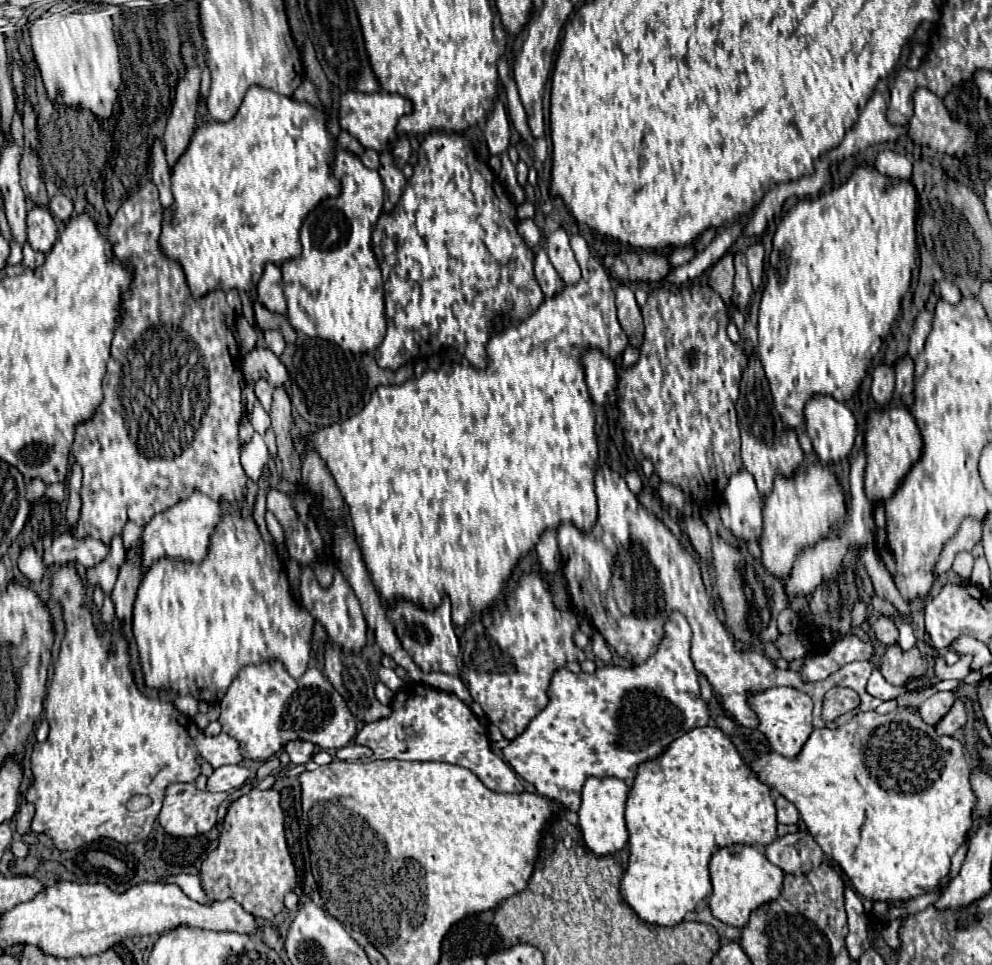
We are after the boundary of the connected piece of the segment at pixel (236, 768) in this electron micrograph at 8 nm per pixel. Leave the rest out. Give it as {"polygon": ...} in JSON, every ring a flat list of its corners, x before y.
{"polygon":[[223,765,213,769,207,777,207,791,233,791,249,779,249,771,243,765]]}

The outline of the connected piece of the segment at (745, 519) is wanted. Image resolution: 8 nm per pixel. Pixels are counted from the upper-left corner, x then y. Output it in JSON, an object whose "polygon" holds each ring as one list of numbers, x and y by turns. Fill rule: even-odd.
{"polygon":[[741,469,735,477,731,477,723,493,723,502,719,507,721,521,739,539,739,535,745,533,759,533,761,509,763,499,755,487,755,479,751,473]]}

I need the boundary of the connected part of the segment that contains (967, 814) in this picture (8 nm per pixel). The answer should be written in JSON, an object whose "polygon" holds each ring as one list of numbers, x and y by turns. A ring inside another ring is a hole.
{"polygon":[[897,707,895,711,885,713,885,715,879,715,875,711,859,713,847,725,843,725,839,729,827,729,827,727,825,729,815,729,811,733,809,741,805,743,803,751,797,755,797,759,787,759,787,757,783,757,775,751,771,751,767,755,749,755,747,763,755,773,759,773,759,777,769,787,775,787,785,799,789,799,797,807,801,819,805,821,809,833,815,837,815,841,819,843,823,853,827,857,835,859,841,865,841,869,845,871,845,875,851,881,851,885,855,887,855,891,861,897,871,899,871,901,889,901,889,903,907,901,907,899,913,899,913,897,935,891,939,887,941,879,945,879,949,875,951,857,959,849,959,845,965,839,965,833,969,831,969,827,972,827,973,824,972,809,975,805,975,795,973,795,971,783,969,783,969,763,965,761,963,743,957,741,955,737,941,737,939,739,935,729,931,725,923,723,919,711,911,709,911,707]]}

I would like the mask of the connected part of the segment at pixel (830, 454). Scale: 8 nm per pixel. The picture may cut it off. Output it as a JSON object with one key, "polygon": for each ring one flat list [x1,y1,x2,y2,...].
{"polygon":[[815,395,807,401,805,427,807,427,807,435,813,443,813,449,823,463,845,459,851,453,855,435,857,435,857,421,855,421,853,413,843,403,835,401,831,395]]}

